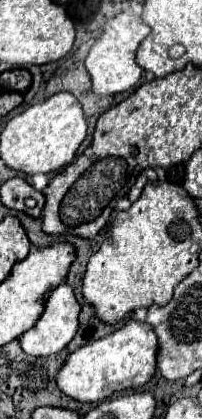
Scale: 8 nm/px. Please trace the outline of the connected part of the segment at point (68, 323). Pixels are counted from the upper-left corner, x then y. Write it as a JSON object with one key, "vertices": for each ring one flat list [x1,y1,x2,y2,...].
{"vertices":[[61,283,59,287,55,287,51,291,49,299,45,301,45,311,39,317,39,321,35,323,35,327,31,327,29,331,25,331,19,337,21,349,27,351,27,355,33,355,33,357,47,357,47,355,59,353,73,339,73,335,77,333,79,311,81,311,81,305,77,303,73,289,67,283]]}

